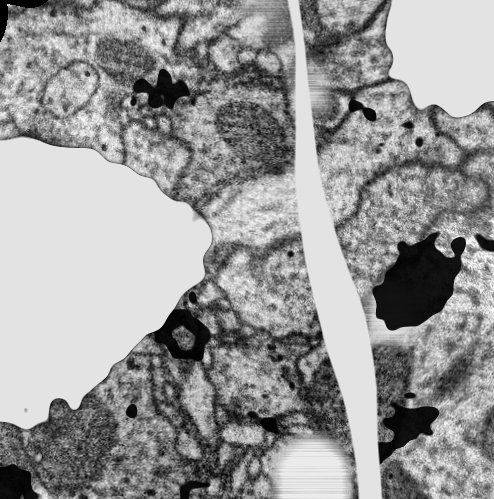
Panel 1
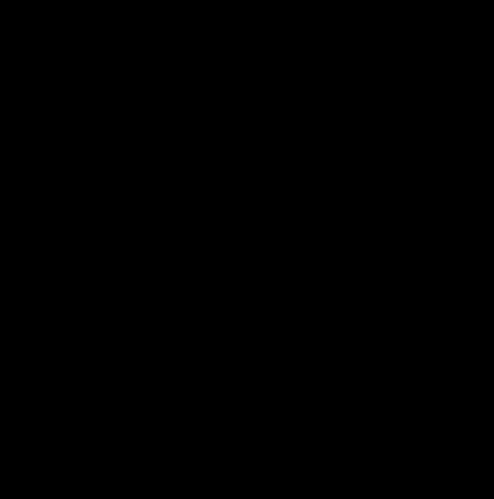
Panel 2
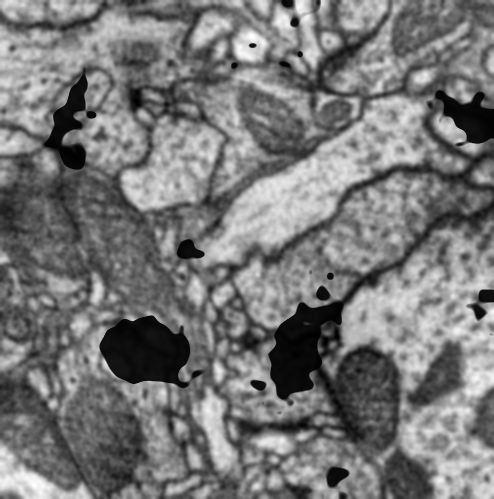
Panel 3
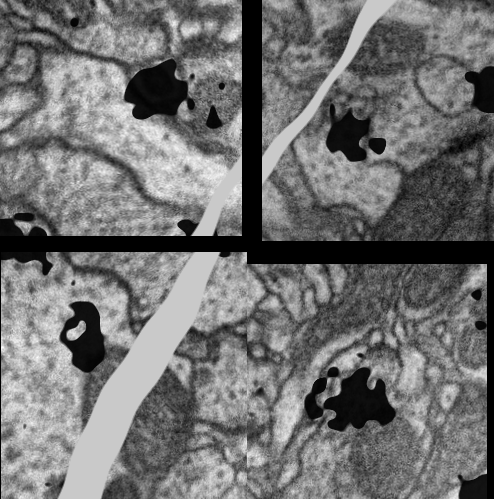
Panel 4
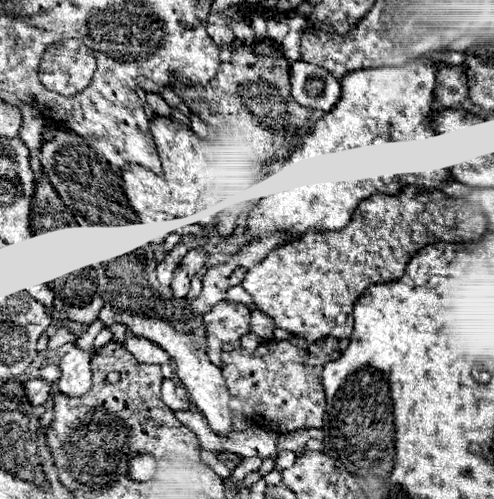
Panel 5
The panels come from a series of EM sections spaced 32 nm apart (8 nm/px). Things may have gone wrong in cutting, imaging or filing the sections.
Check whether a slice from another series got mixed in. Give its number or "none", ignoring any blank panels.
none

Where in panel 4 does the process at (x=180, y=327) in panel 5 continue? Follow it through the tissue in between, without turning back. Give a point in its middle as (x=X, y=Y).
(x=431, y=196)

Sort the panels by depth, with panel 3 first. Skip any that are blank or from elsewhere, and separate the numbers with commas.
3, 1, 4, 5

